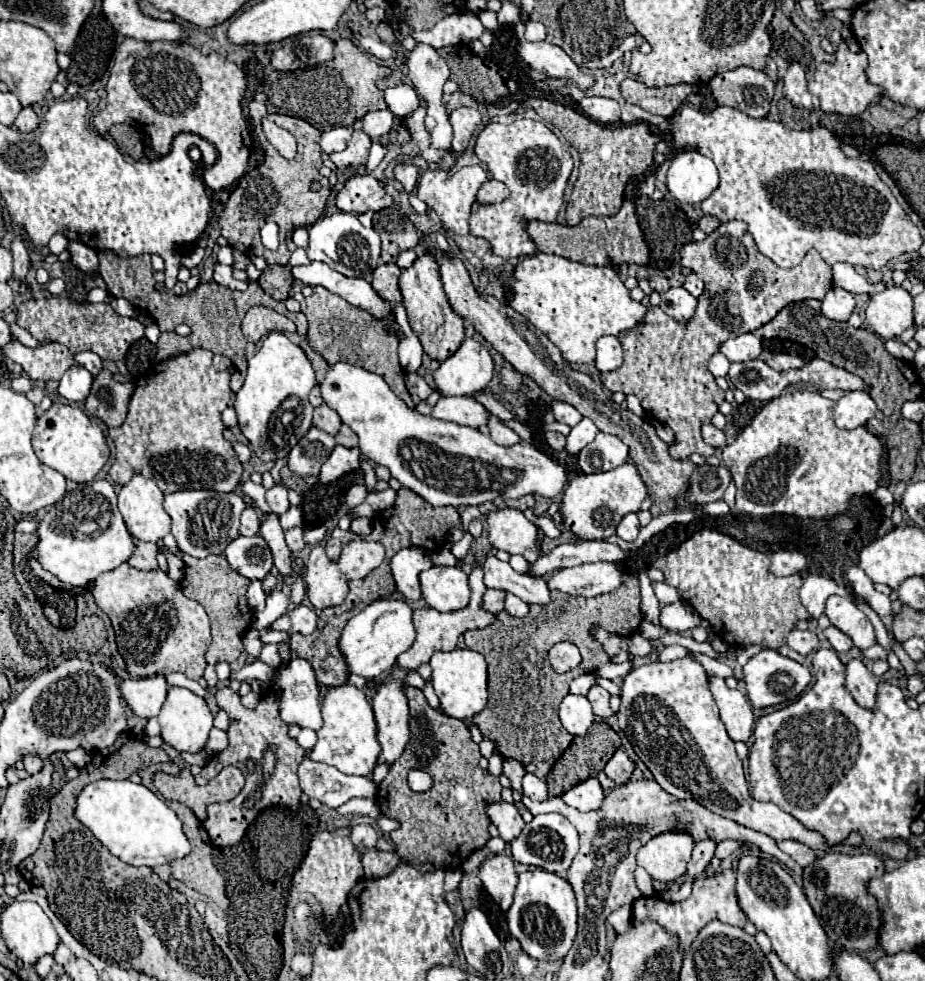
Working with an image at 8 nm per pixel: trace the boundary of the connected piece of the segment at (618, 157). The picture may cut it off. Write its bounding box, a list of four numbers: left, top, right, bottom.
[524,98,660,226]

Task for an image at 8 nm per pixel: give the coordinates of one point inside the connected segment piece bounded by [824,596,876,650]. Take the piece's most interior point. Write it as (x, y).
(843, 614)

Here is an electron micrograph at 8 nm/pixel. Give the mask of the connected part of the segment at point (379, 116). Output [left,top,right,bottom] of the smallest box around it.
[362,108,392,138]

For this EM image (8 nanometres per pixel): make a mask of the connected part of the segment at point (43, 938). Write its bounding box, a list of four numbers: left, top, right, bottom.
[2,900,58,964]

